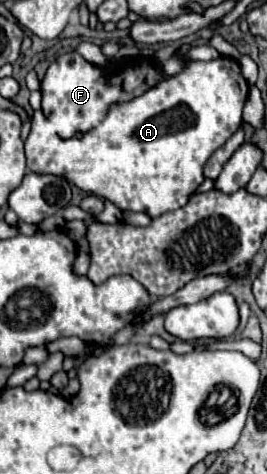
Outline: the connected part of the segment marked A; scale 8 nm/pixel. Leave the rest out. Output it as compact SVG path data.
M219 57L215 61L193 61L187 69L157 83L143 95L109 107L101 125L85 131L81 137L61 139L49 129L45 113L37 109L31 119L31 133L25 141L27 167L37 175L63 177L81 191L111 201L121 211L141 211L149 217L159 217L183 207L195 195L197 187L205 181L203 167L207 159L239 129L247 95L249 83L241 75L239 65L227 57Z

